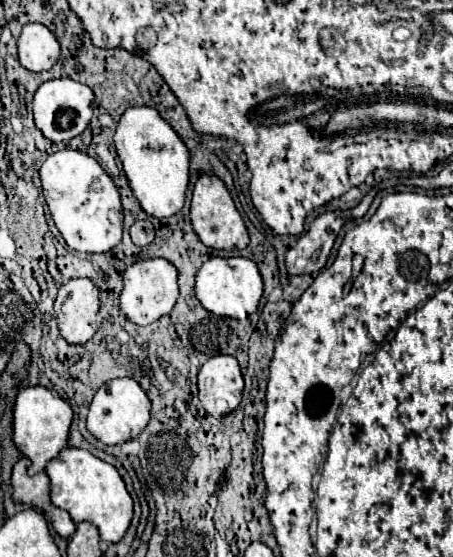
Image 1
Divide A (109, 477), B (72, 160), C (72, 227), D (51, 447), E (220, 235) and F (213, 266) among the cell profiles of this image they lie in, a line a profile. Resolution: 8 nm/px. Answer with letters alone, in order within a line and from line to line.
A
B C
D
E
F

